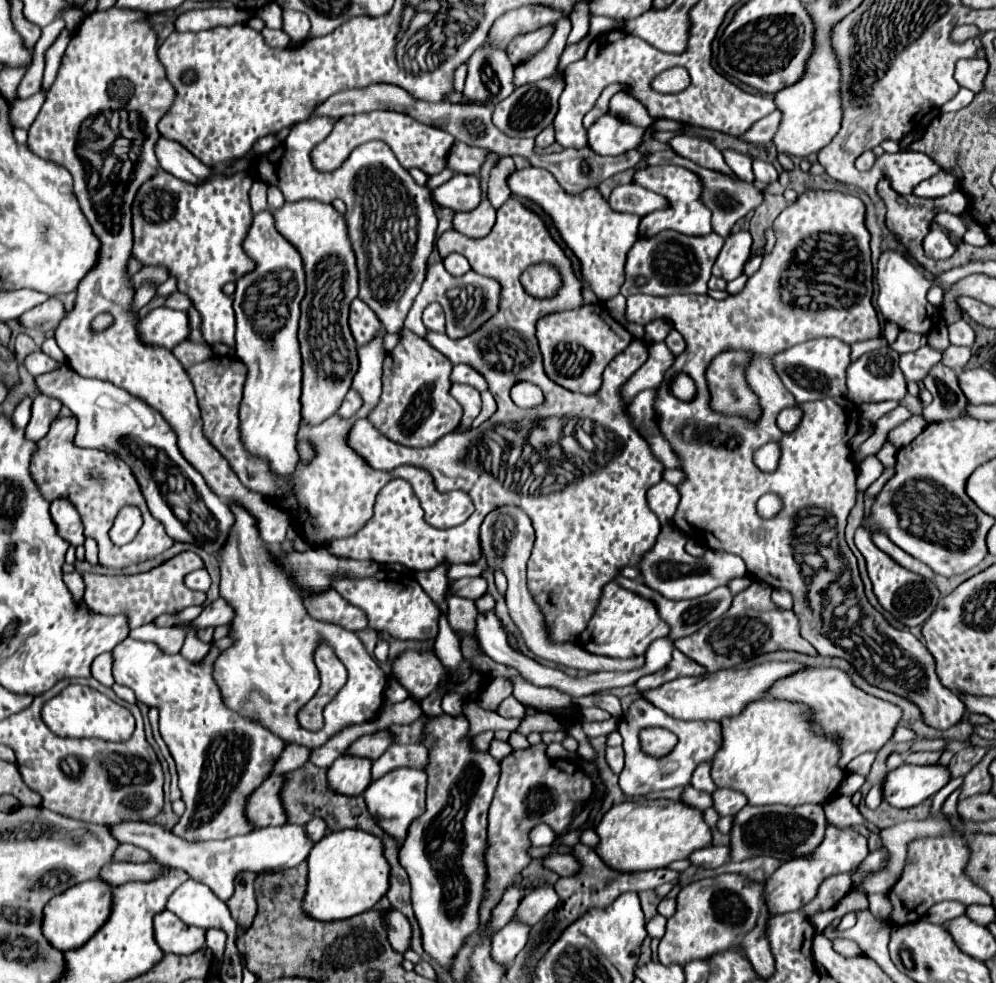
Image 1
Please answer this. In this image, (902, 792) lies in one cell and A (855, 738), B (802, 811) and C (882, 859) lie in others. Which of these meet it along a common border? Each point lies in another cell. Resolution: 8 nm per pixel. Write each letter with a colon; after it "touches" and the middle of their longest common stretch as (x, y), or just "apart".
A: apart
B: apart
C: apart

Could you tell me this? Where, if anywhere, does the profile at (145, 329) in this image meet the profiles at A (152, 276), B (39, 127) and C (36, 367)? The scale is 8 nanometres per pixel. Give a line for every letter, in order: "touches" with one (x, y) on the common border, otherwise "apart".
A: apart
B: touches (150, 343)
C: apart

